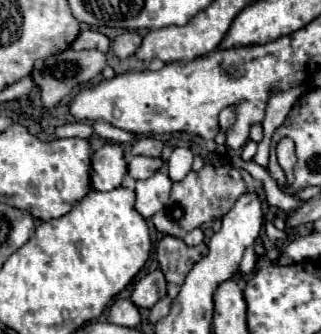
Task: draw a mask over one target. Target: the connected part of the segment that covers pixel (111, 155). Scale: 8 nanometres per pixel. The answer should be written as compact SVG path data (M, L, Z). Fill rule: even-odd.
M106 143L92 153L90 159L90 187L94 191L112 191L122 185L126 175L126 161L122 149L116 143Z

